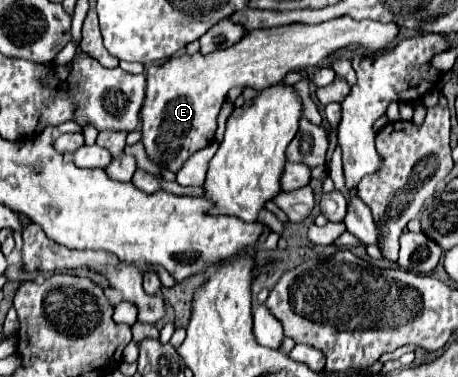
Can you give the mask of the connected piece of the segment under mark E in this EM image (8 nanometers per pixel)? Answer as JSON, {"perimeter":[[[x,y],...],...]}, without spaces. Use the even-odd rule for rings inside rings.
{"perimeter":[[[339,16],[321,24],[287,24],[279,28],[263,28],[263,30],[251,30],[247,32],[237,44],[225,50],[215,50],[207,56],[203,54],[183,54],[177,58],[169,58],[163,64],[149,66],[146,73],[146,92],[143,106],[141,106],[141,142],[145,146],[145,152],[151,162],[155,162],[161,168],[167,168],[171,172],[179,172],[181,166],[187,162],[191,154],[197,150],[203,150],[211,144],[215,128],[217,128],[217,114],[219,108],[227,96],[227,92],[235,86],[249,86],[255,90],[267,88],[279,80],[289,70],[295,68],[315,68],[327,62],[329,56],[343,48],[359,48],[365,52],[379,52],[387,48],[399,34],[399,26],[395,22],[371,22],[371,20],[353,20],[349,16]]]}

